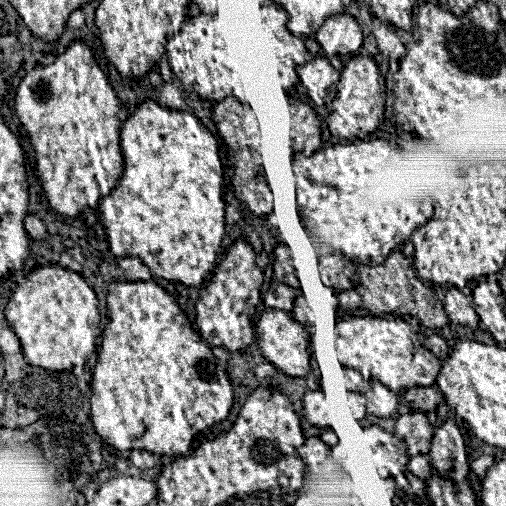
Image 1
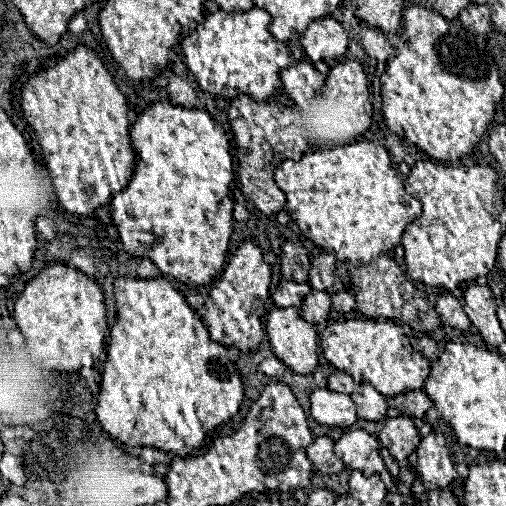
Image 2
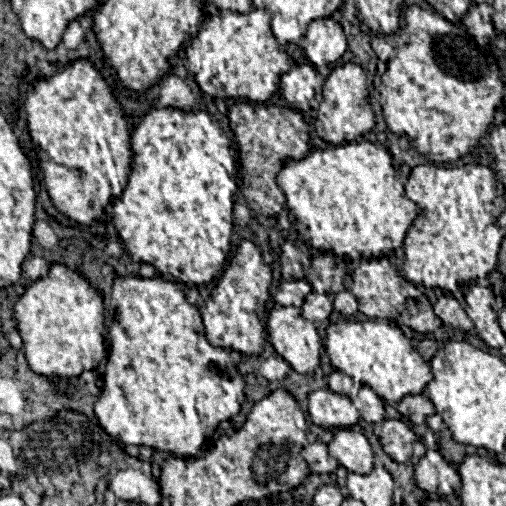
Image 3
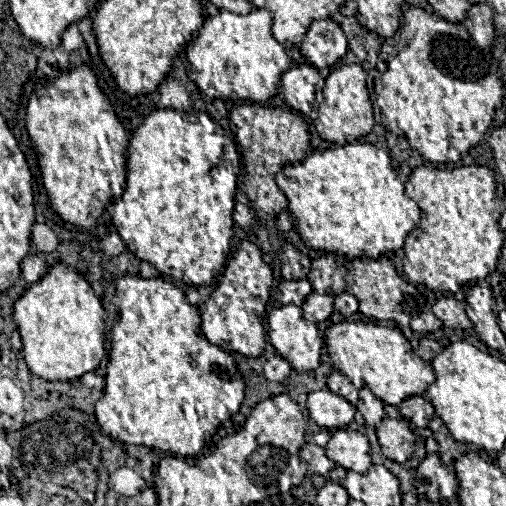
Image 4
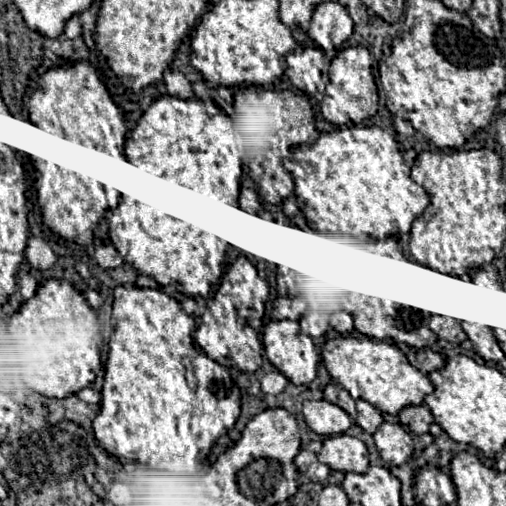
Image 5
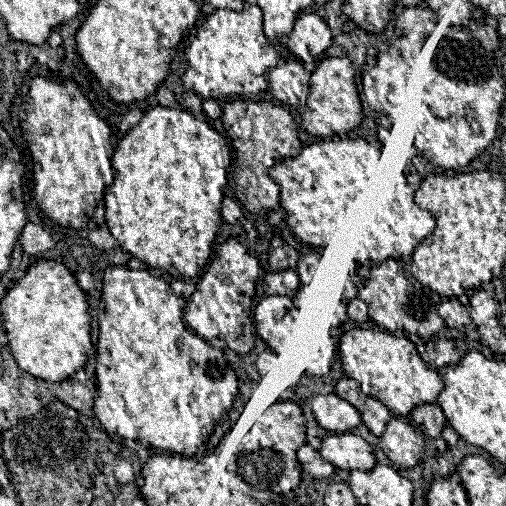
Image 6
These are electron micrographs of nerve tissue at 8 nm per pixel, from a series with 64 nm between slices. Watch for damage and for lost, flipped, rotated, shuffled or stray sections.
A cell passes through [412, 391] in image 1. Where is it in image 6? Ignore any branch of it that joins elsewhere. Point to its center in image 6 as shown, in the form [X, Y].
[430, 417]

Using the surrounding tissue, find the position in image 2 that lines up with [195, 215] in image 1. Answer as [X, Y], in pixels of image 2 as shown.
[203, 213]

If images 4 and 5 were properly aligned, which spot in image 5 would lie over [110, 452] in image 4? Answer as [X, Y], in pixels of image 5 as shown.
[105, 467]

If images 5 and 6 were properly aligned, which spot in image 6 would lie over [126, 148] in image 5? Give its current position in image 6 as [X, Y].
[115, 157]

